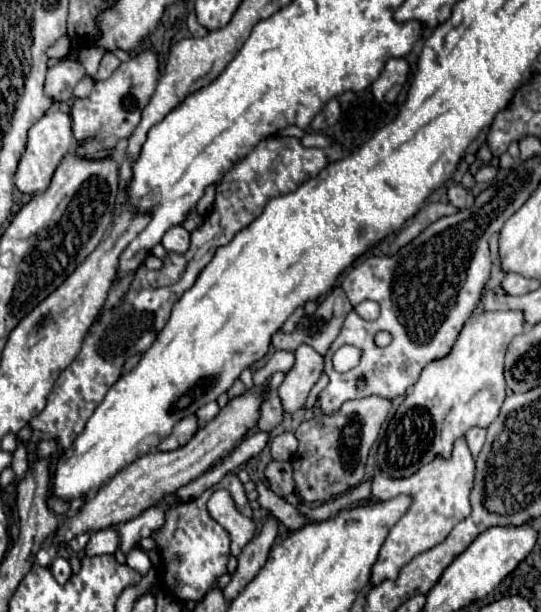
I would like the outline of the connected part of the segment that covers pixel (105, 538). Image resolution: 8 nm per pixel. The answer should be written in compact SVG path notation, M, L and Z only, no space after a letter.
M113 527L109 529L101 529L101 531L93 531L91 539L85 547L85 555L95 557L95 555L105 555L105 553L115 553L119 543L119 535Z

